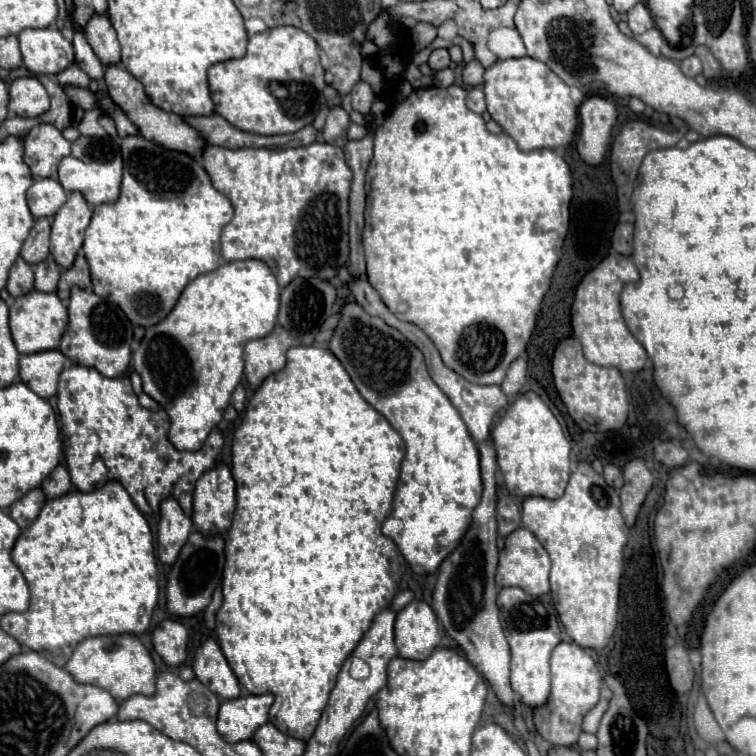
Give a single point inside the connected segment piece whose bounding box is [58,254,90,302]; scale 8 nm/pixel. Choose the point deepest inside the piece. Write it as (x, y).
(79, 275)

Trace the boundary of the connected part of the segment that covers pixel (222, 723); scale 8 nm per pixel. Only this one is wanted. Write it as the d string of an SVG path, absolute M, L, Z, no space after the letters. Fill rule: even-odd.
M248 694L234 700L224 700L218 710L218 734L226 742L250 740L254 730L268 722L268 712L274 702L272 694Z

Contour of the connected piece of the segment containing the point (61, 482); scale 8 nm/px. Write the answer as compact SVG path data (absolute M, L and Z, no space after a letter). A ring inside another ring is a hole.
M56 466L48 478L42 482L42 490L46 494L46 498L58 498L64 496L66 492L72 490L72 482L68 476L68 470L64 466Z

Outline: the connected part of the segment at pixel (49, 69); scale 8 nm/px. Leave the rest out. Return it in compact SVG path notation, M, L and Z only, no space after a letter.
M58 28L24 30L18 34L24 66L34 74L60 74L74 62L74 46Z

